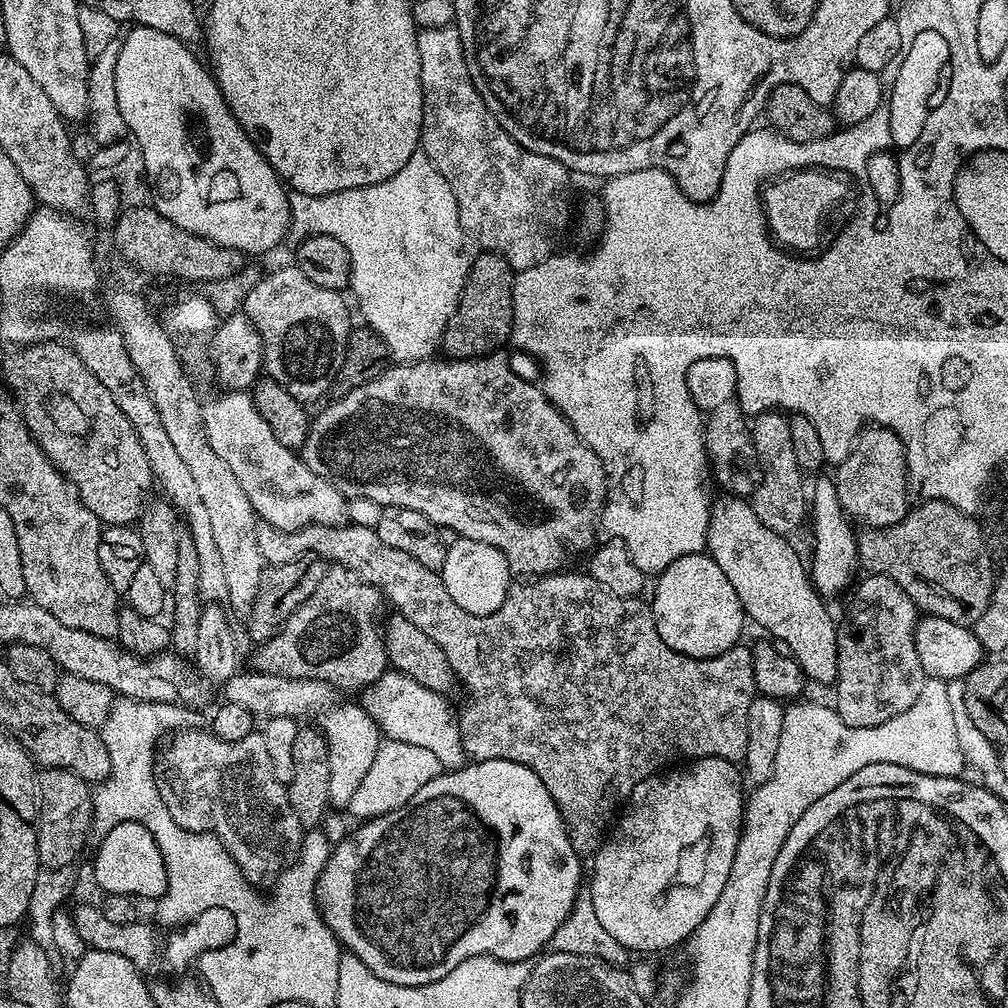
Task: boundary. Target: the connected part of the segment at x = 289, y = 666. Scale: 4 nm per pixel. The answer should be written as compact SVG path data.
M339 566L329 567L328 572L322 578L322 582L318 582L318 586L314 589L314 594L310 594L310 598L306 598L306 602L302 602L302 606L298 606L298 610L294 610L294 614L290 614L290 618L280 627L278 632L275 632L272 637L263 641L263 643L257 647L260 649L256 652L255 667L259 669L259 671L269 672L275 676L290 678L291 680L321 680L322 682L331 684L332 687L337 690L343 690L343 688L345 688L348 692L354 691L355 688L357 688L357 690L363 690L370 687L383 672L389 671L390 668L386 646L384 645L382 624L381 621L376 621L380 616L380 604L382 605L381 594L373 584L366 584L354 578L352 573L346 568Z

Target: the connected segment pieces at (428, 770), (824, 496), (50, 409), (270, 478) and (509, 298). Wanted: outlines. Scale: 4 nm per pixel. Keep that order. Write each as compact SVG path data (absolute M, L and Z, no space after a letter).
M387 738L381 739L378 754L374 754L374 762L366 778L354 790L354 798L350 798L346 812L356 822L372 820L375 816L386 814L390 810L398 810L426 786L426 782L434 782L441 774L440 760L425 750L423 746L410 746L407 742L398 742Z
M828 476L815 477L814 488L810 490L810 524L814 546L812 548L812 564L810 560L810 575L816 591L825 598L831 598L848 586L853 585L854 572L859 567L859 552L857 550L857 533L853 532L851 521L844 513L841 500L838 498L835 479Z
M44 340L41 344L25 344L8 350L4 356L4 380L12 399L20 407L30 434L50 462L72 483L82 503L104 526L132 526L143 516L149 503L148 491L154 488L152 467L134 426L122 414L118 402L94 378L90 366L64 342Z
M224 390L221 393L221 396L216 396L213 400L203 401L206 438L210 438L214 454L218 454L218 458L222 458L222 462L226 462L226 466L234 473L234 478L238 478L239 484L242 485L243 499L254 506L259 519L271 528L283 532L302 530L311 524L342 526L349 523L349 497L338 491L326 478L314 474L314 470L310 470L310 466L306 466L306 462L293 449L282 446L282 442L274 438L274 430L270 430L266 418L258 414L251 395L247 391Z
M477 251L464 283L458 306L440 340L443 355L449 360L472 360L503 349L512 338L514 322L514 269L497 252Z

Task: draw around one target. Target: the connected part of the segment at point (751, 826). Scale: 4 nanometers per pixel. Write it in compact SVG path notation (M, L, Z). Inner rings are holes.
M925 679L922 694L910 710L873 728L855 728L842 722L835 707L829 705L827 708L824 704L792 702L785 707L774 774L765 784L751 789L730 878L726 878L726 886L722 886L722 894L718 894L718 902L714 902L714 910L706 914L702 926L690 937L706 940L706 964L754 964L762 902L766 902L778 850L782 850L790 830L794 830L794 822L798 822L818 798L830 794L834 786L842 786L850 774L858 774L862 766L875 764L906 766L918 774L931 776L959 777L963 773L960 771L965 771L948 690L945 681Z

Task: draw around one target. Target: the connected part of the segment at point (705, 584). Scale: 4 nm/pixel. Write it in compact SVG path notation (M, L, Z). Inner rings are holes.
M704 552L686 554L655 577L656 593L650 596L654 622L662 642L670 650L701 660L722 654L741 643L746 617L744 607L730 586L730 578L722 574L722 566Z

